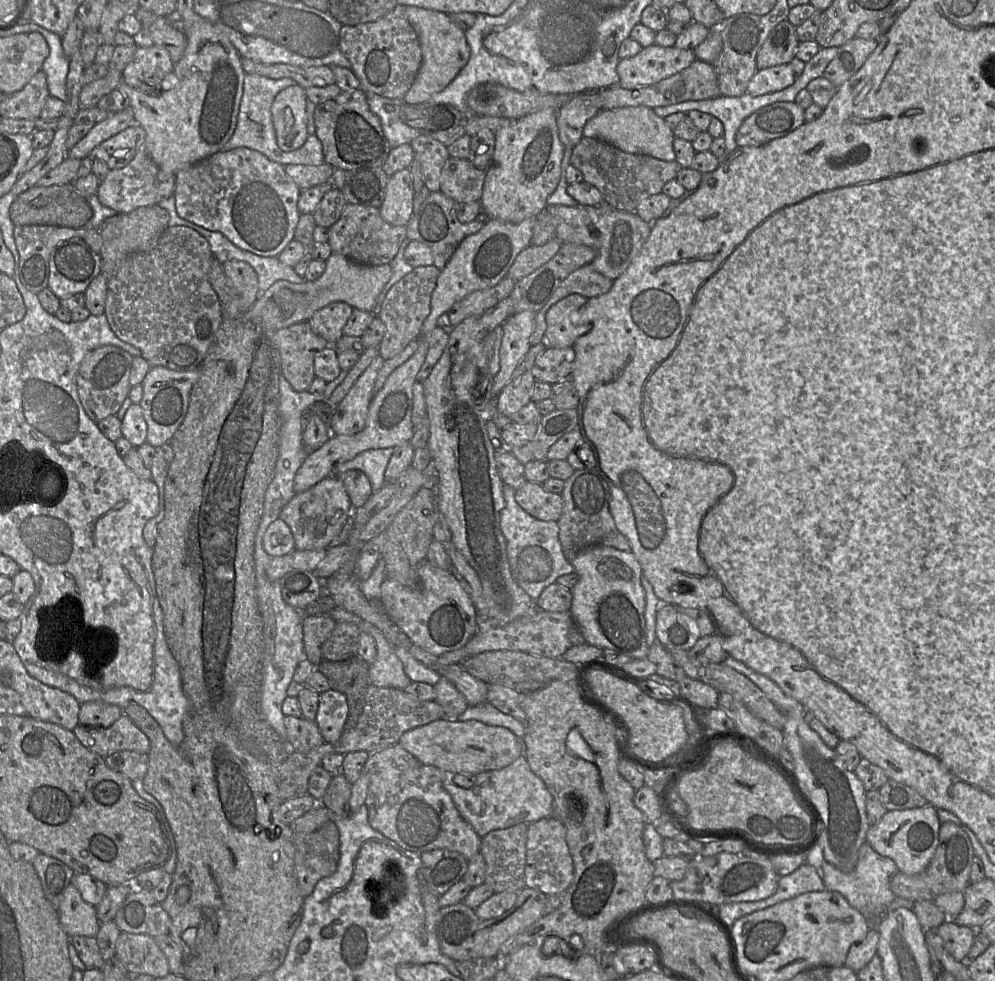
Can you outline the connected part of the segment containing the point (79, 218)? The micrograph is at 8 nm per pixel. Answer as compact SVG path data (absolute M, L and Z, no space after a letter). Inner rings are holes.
M72 183L41 186L36 184L16 196L9 207L9 216L17 225L53 225L69 228L84 228L93 215L86 198L80 195Z

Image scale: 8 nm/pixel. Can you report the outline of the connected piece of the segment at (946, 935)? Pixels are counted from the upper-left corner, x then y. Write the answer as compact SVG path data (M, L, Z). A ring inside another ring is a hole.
M947 919L935 931L941 937L946 950L955 960L967 962L976 929L959 925L954 919Z

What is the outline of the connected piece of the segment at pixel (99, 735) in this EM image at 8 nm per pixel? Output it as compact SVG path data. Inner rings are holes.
M125 714L107 728L77 725L73 733L83 746L103 758L127 750L148 754L148 737Z

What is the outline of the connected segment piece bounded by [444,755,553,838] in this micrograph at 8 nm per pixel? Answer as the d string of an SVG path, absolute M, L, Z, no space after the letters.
M524 755L519 756L502 769L481 772L475 777L474 786L467 789L459 787L452 782L451 777L447 777L444 789L451 796L462 818L473 827L481 838L493 830L508 828L519 823L532 823L552 816L553 797L543 780L531 770Z

